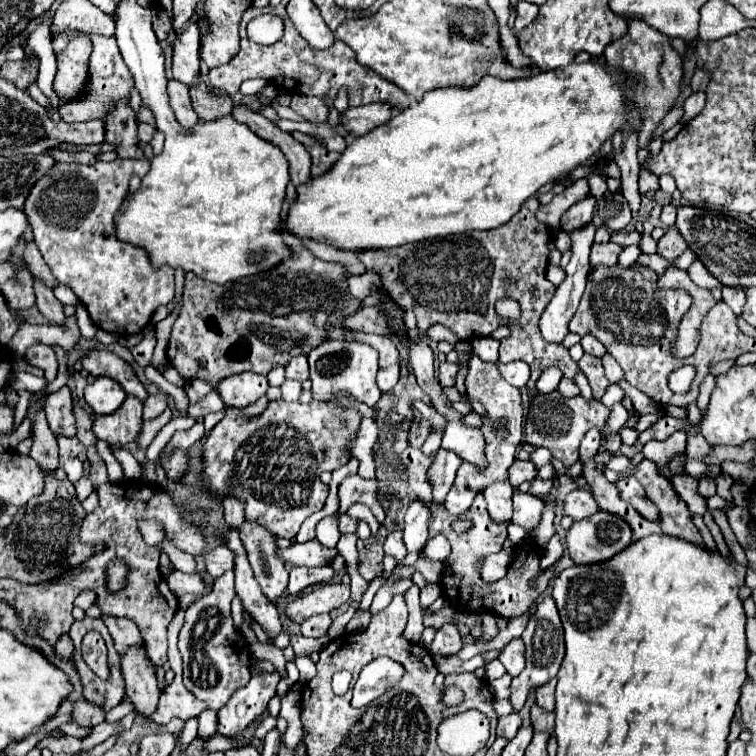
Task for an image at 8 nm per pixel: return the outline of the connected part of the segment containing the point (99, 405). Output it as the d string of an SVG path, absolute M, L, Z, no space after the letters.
M96 378L92 384L86 386L84 400L94 410L94 414L106 416L106 414L114 414L122 406L126 394L124 390L120 390L120 384L116 384L116 380Z

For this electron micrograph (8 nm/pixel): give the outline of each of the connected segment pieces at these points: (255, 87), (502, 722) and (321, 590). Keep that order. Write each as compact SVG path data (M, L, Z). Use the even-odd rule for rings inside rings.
M246 80L242 86L240 86L240 92L242 94L256 94L258 90L262 90L264 86L268 86L268 80Z
M508 714L508 716L498 718L498 736L512 740L516 736L520 724L522 724L522 720L520 720L518 714Z
M324 582L316 588L298 594L292 602L286 604L284 614L288 620L302 624L314 614L326 614L350 600L350 586L344 582Z

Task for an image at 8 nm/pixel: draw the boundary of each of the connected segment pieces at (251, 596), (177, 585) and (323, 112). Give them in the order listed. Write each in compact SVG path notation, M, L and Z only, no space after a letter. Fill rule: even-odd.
M230 528L226 534L226 546L234 552L234 568L236 568L236 590L240 590L242 606L252 614L252 618L266 630L270 640L282 630L276 606L260 592L260 584L254 580L254 572L248 564L244 546L240 544L238 530Z
M172 572L166 580L168 580L168 586L172 588L172 592L174 592L178 598L182 598L184 594L206 596L208 592L212 592L212 584L208 584L200 574Z
M294 94L292 100L290 100L290 108L312 124L328 122L328 108L316 96L296 96Z

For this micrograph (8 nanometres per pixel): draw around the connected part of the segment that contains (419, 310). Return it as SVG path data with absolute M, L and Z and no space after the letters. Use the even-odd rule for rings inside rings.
M530 198L522 204L520 212L500 228L404 244L402 248L390 250L366 250L358 252L358 260L368 270L382 274L388 296L400 308L414 310L418 332L422 334L430 326L440 324L450 328L462 342L488 336L500 324L500 316L496 316L496 300L518 300L520 320L512 324L512 336L500 341L499 361L504 364L514 360L526 362L532 372L532 382L536 382L548 366L558 366L566 378L574 378L578 364L570 358L568 348L546 342L538 330L538 320L557 287L546 277L550 234L544 224L534 218L536 208L538 200ZM532 286L536 288L534 298Z

